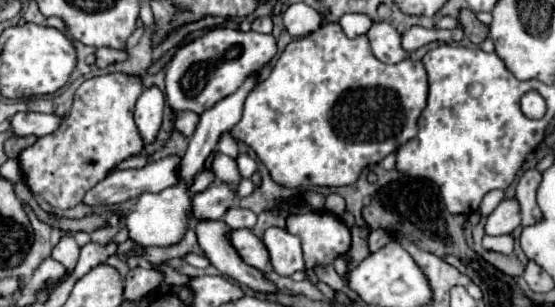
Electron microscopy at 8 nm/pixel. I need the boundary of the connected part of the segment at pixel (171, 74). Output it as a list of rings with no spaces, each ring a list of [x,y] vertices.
[[[214,27],[202,37],[182,45],[166,67],[166,99],[174,115],[194,111],[202,115],[220,99],[232,95],[248,77],[258,75],[276,55],[274,35]]]

